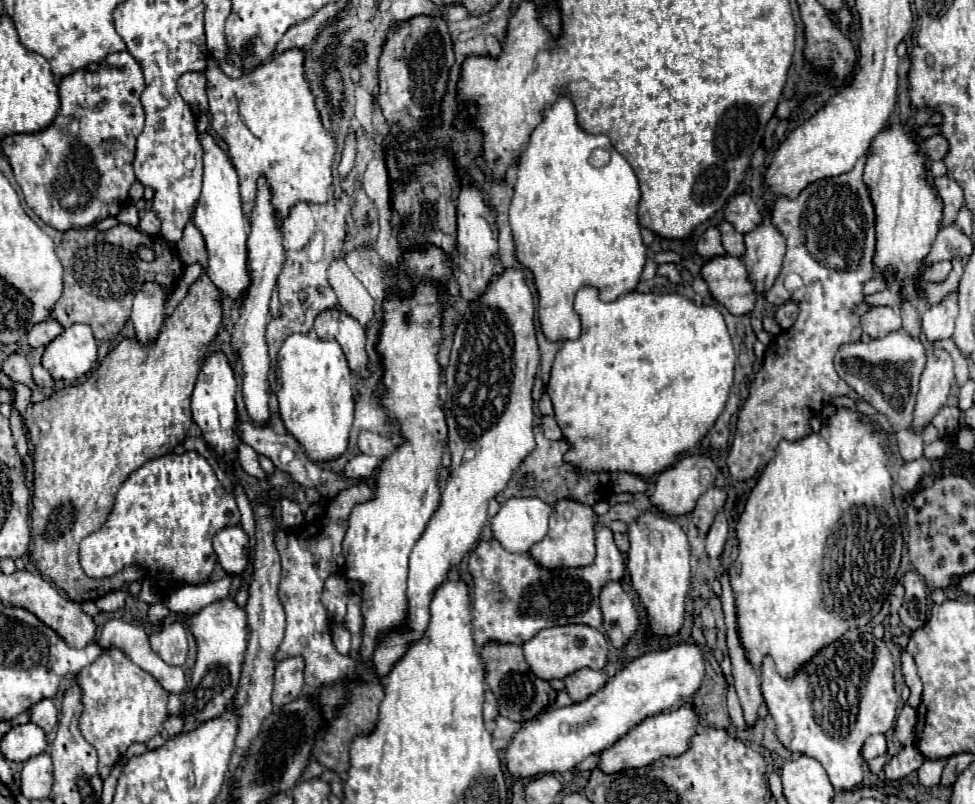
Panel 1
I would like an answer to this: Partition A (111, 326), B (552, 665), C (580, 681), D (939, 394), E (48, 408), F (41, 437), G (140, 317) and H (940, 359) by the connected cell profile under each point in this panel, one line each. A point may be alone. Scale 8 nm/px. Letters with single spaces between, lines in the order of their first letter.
A
B
C
D H
E F
G

